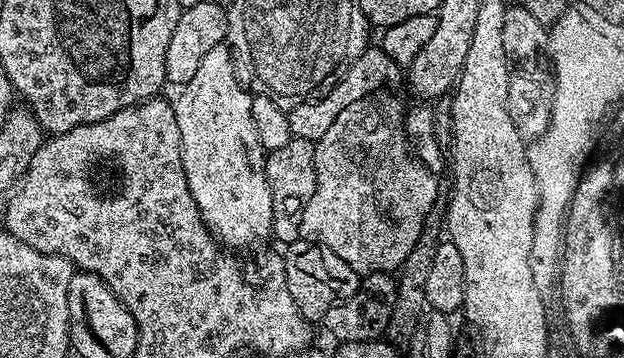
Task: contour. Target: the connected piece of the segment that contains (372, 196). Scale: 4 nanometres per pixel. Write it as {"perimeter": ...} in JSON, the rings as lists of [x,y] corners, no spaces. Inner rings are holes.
{"perimeter":[[[383,90],[375,92],[373,96],[365,96],[352,106],[344,106],[340,114],[336,114],[336,122],[328,126],[328,131],[324,138],[320,138],[314,145],[316,154],[316,190],[312,190],[312,198],[308,198],[308,206],[304,206],[304,219],[300,221],[300,237],[304,240],[310,240],[313,244],[324,246],[332,250],[332,254],[337,254],[352,266],[352,270],[358,272],[359,277],[367,276],[370,272],[388,272],[393,273],[401,269],[403,262],[408,258],[412,246],[422,239],[422,233],[427,227],[426,215],[434,208],[434,203],[438,200],[438,180],[414,157],[414,152],[410,149],[410,144],[406,141],[406,132],[402,129],[402,123],[406,120],[406,112],[402,109],[402,104],[393,96],[393,91]]]}

